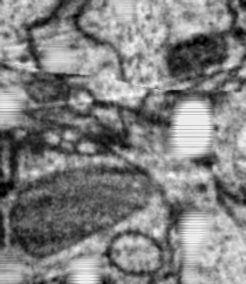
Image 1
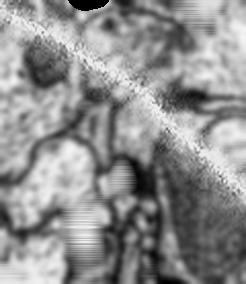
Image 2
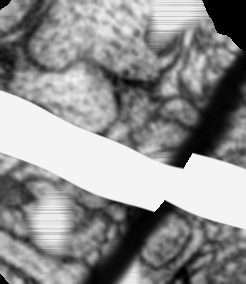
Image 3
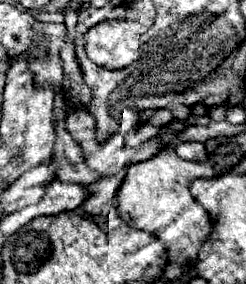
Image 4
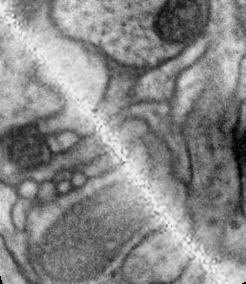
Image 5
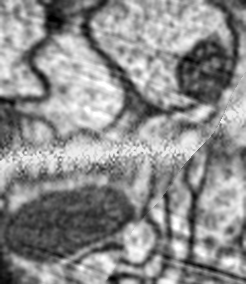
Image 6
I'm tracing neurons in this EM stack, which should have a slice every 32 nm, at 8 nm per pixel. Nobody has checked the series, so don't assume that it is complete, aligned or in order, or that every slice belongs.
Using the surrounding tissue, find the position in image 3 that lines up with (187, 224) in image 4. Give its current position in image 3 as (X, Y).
(35, 87)

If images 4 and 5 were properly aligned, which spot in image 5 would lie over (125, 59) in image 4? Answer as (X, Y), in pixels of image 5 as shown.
(146, 245)

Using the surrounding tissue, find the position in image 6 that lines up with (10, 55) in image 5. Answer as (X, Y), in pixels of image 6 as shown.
(13, 32)

